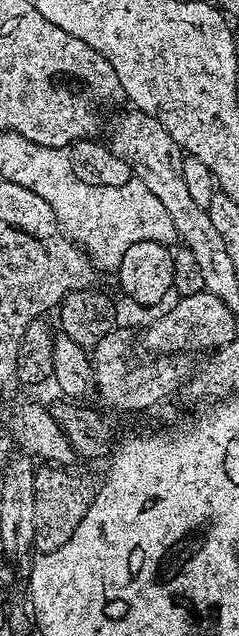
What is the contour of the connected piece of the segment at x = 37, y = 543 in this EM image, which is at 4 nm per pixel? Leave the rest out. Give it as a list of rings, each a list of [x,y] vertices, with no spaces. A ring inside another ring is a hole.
[[[42,465],[34,472],[34,496],[36,497],[36,525],[34,526],[34,550],[47,555],[76,533],[76,525],[84,521],[84,513],[92,505],[96,494],[93,483],[82,471],[70,471],[66,465]]]

